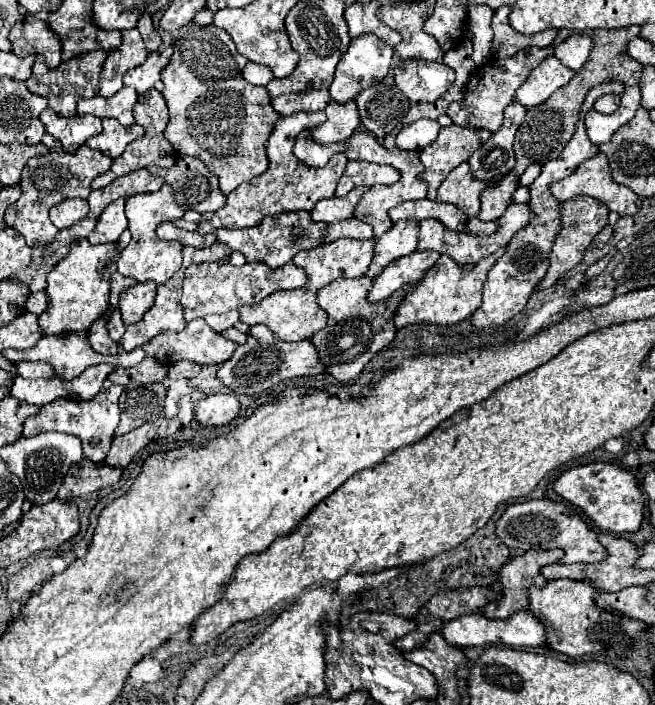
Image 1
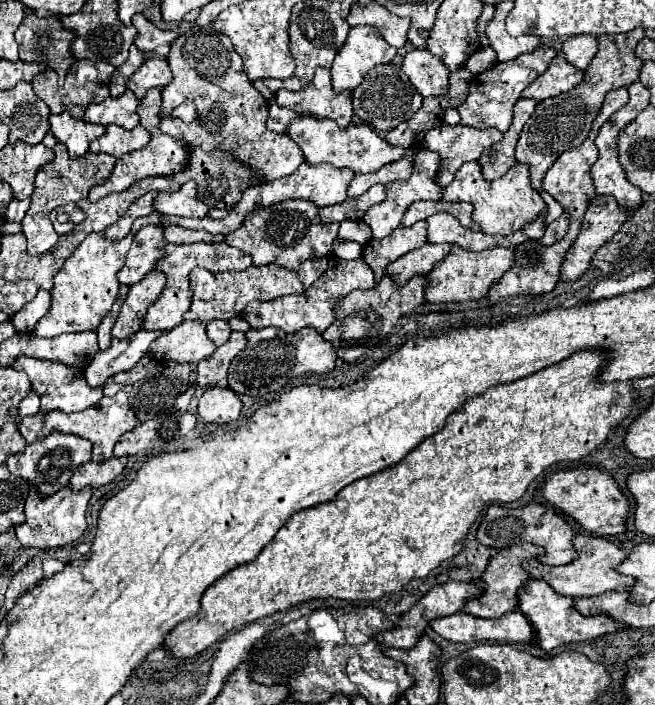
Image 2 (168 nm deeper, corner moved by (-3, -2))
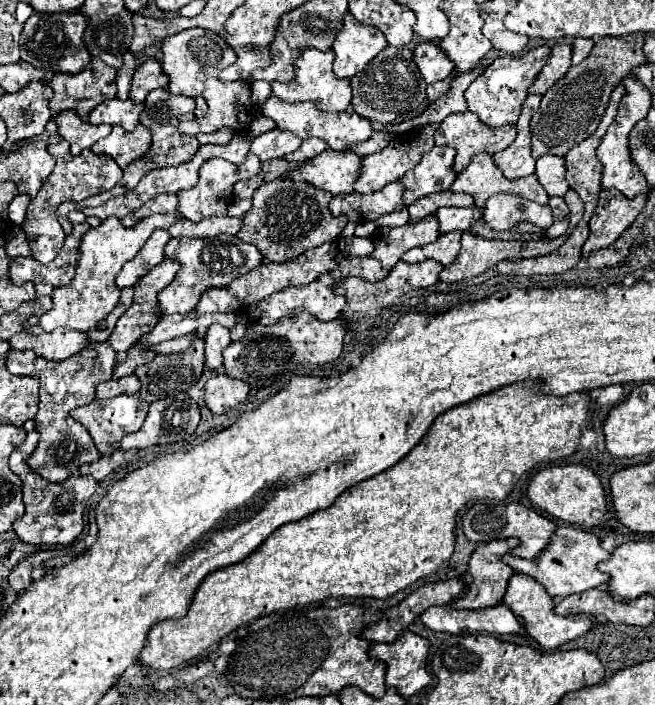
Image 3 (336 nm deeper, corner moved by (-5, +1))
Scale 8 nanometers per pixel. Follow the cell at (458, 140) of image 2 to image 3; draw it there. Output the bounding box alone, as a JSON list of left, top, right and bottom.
[435,111,517,173]

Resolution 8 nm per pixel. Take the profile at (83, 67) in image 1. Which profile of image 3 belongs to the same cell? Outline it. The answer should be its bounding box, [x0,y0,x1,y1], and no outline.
[47,57,115,121]

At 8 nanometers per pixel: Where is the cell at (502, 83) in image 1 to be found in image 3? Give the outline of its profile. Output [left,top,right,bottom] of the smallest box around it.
[465,45,551,127]

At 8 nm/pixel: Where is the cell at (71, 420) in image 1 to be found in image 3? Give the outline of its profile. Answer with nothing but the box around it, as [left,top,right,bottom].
[71,393,149,455]

